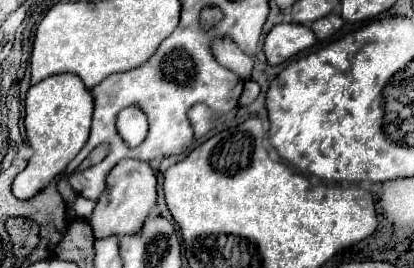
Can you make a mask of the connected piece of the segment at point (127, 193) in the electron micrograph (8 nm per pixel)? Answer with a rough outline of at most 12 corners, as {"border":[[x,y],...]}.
{"border":[[120,161],[96,201],[96,239],[140,233],[156,205],[156,175]]}

